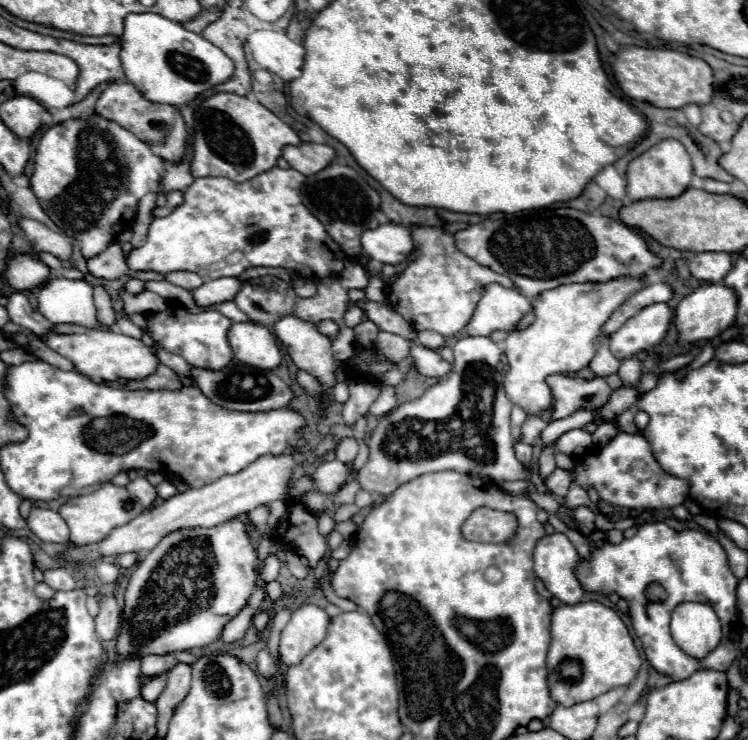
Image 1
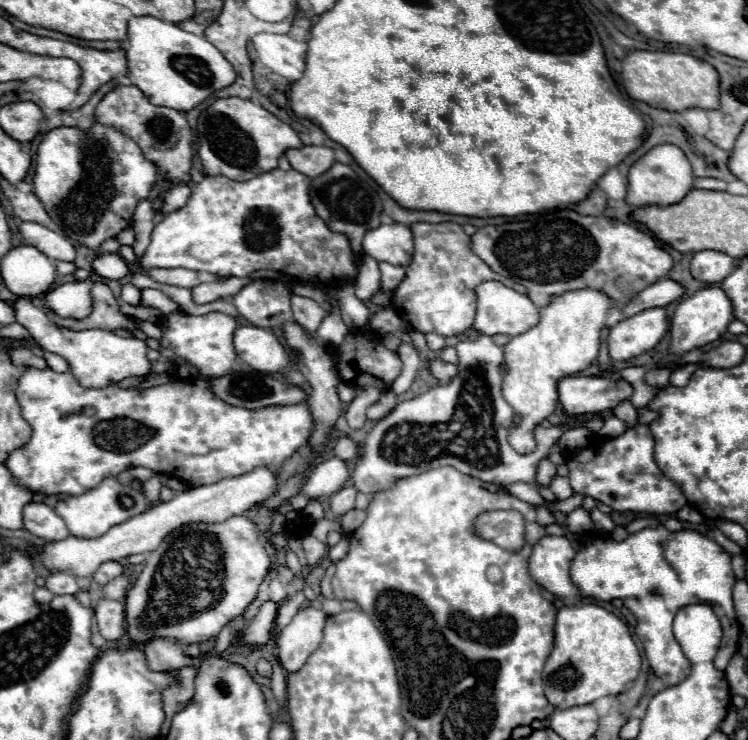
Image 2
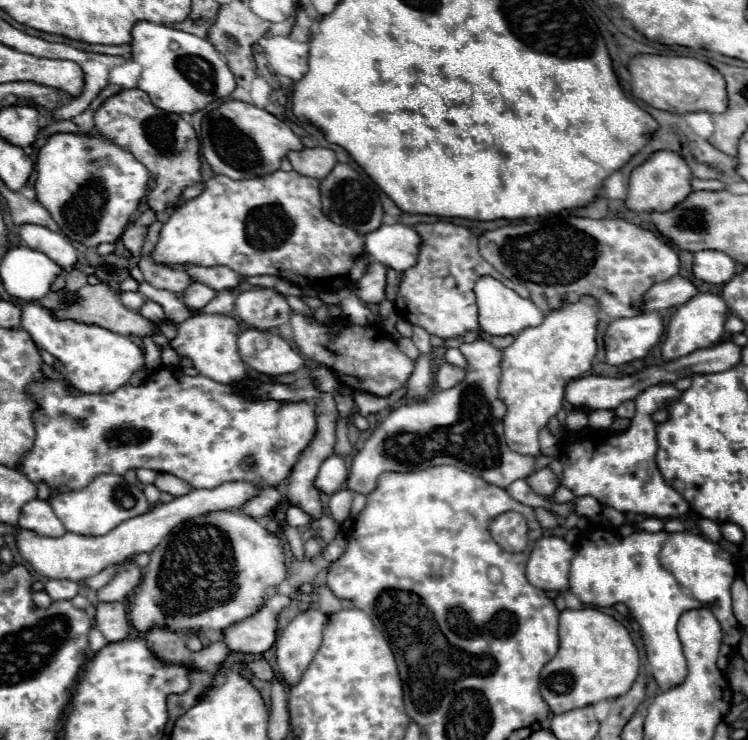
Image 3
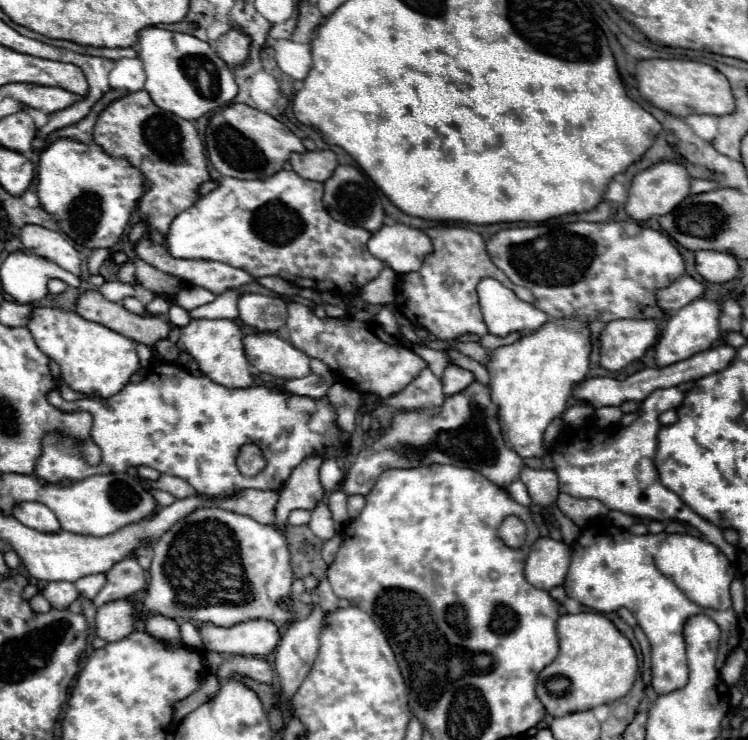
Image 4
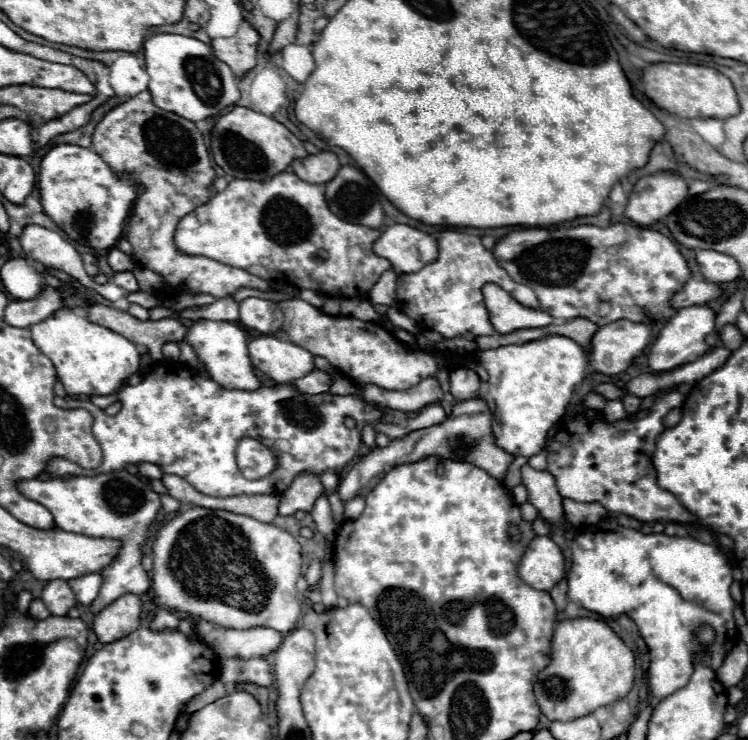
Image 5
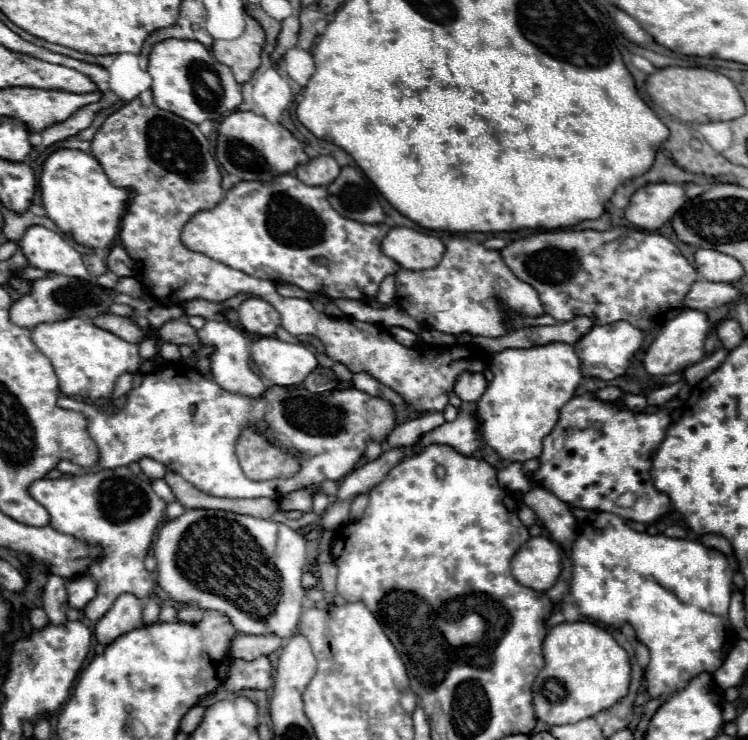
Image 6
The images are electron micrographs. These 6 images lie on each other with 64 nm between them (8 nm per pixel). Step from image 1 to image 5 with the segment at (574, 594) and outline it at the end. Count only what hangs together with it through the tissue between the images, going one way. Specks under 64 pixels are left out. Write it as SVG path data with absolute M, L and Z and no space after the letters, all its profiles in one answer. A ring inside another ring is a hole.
M536 536L522 554L518 576L536 590L552 590L564 576L564 556L550 536Z

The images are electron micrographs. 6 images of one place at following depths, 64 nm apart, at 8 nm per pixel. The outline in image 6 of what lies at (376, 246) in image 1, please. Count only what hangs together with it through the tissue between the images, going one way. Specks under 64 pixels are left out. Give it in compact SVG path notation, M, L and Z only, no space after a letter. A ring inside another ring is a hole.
M396 226L384 238L384 254L408 270L434 268L440 264L444 252L446 246L438 236L412 228Z

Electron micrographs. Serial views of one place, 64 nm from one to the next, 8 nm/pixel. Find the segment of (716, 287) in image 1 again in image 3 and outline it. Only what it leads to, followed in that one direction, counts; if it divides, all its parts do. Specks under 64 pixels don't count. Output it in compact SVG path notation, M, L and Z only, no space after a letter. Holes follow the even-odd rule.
M696 294L692 300L682 304L674 312L674 316L670 318L670 322L666 326L666 338L662 344L662 358L676 360L676 358L692 354L694 350L708 348L708 346L716 344L724 334L726 312L728 312L728 306L726 306L724 298L720 298L716 294Z

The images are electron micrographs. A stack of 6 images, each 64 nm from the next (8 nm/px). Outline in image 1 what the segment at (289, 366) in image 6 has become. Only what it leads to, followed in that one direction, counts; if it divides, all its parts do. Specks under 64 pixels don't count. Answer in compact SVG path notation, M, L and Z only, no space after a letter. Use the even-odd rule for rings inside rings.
M234 324L228 332L228 340L234 358L248 366L260 370L274 370L282 362L282 352L278 348L276 336L260 324Z

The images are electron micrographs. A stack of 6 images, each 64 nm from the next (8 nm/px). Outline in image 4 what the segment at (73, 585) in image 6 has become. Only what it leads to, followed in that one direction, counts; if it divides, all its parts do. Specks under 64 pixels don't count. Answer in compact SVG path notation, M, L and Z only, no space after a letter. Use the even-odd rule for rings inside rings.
M92 574L92 576L84 576L76 582L76 590L80 592L80 596L84 600L94 600L94 596L98 594L98 590L104 586L106 576L104 574Z

